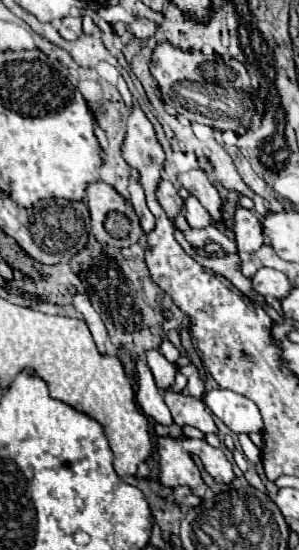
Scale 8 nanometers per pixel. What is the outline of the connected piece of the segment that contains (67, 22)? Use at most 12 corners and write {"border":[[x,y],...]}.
{"border":[[61,18],[57,32],[65,40],[77,40],[81,18]]}

